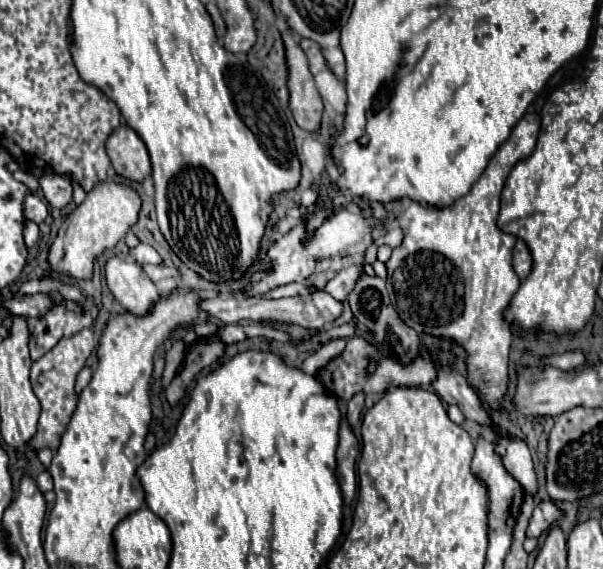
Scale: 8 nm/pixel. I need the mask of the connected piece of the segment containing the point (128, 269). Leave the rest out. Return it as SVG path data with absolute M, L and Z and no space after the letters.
M120 256L108 258L106 282L122 308L132 314L146 314L158 300L154 282L148 278L142 264L138 262L126 262Z

